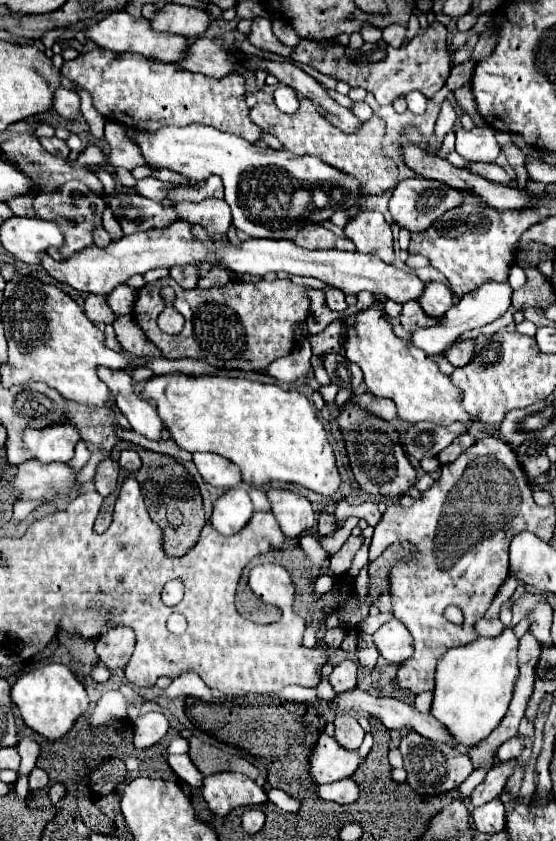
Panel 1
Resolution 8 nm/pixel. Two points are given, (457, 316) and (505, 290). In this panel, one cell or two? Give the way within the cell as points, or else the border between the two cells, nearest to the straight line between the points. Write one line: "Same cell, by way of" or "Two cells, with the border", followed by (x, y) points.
Same cell, by way of (481, 305)

